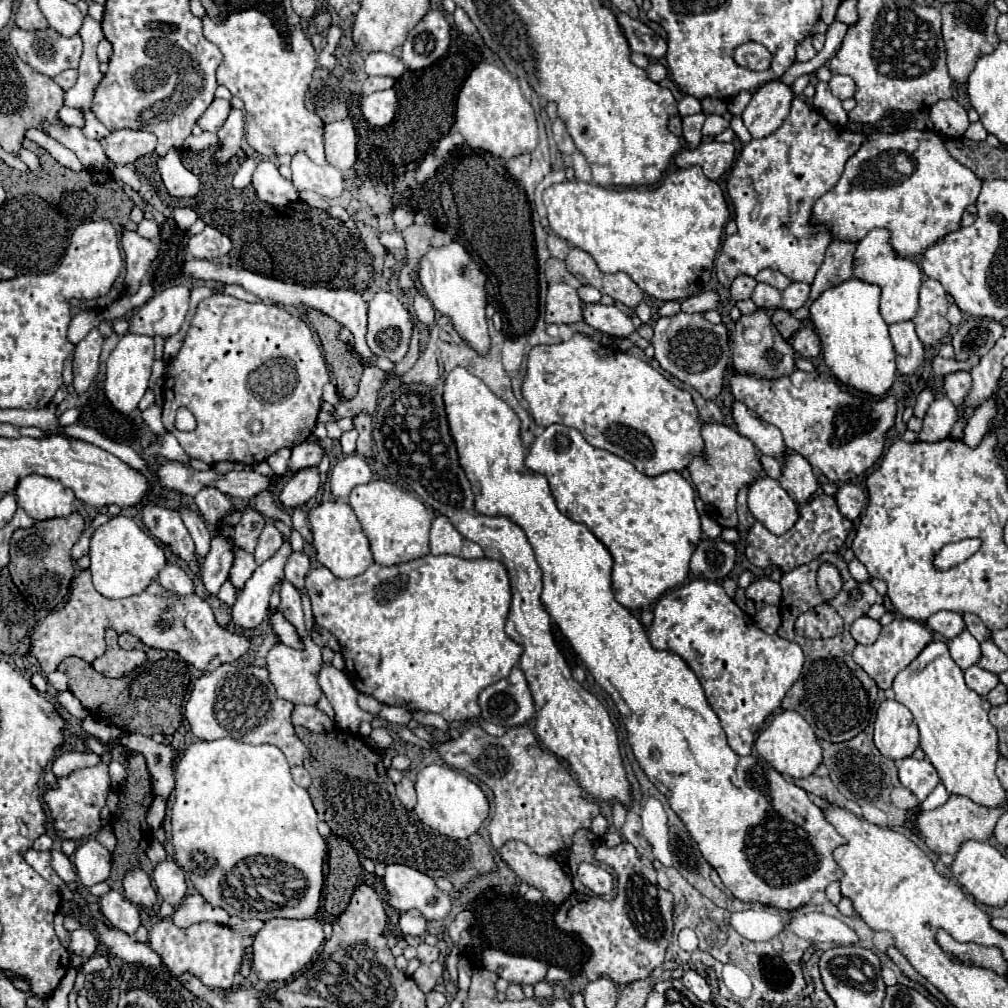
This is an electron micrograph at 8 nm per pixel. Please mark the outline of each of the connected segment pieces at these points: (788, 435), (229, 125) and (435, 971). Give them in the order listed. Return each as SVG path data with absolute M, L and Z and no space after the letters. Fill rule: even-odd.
M794 371L790 377L782 377L776 381L732 373L730 387L732 387L736 401L742 401L752 411L756 411L766 423L772 423L782 431L784 443L788 445L788 449L806 457L812 467L820 469L830 481L836 481L836 483L846 483L862 475L868 467L872 467L878 461L884 449L884 435L894 425L894 417L896 417L894 395L870 401L866 393L846 391L840 385L836 385L834 377L820 373L820 371L814 371L814 373Z
M232 107L226 123L220 127L220 131L216 135L218 135L220 145L214 153L214 163L218 167L222 167L240 151L240 143L244 137L244 113L240 109Z
M434 961L434 963L430 963L430 965L420 965L418 971L414 973L414 981L418 983L418 987L420 987L424 993L430 993L430 991L438 985L438 981L440 981L440 977L442 977L442 971L444 971L444 967L442 967L442 963L438 963L438 961Z

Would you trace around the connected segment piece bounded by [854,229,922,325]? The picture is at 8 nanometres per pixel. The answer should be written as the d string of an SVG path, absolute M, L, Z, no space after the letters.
M872 229L858 245L854 253L854 277L860 281L878 285L882 289L882 317L888 325L910 321L918 311L918 289L922 283L920 267L904 257L898 257L888 243L890 233L886 229Z

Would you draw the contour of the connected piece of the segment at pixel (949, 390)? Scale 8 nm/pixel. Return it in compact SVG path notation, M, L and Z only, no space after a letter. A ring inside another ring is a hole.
M956 371L944 377L944 395L956 405L964 407L964 399L972 389L972 377L970 371Z

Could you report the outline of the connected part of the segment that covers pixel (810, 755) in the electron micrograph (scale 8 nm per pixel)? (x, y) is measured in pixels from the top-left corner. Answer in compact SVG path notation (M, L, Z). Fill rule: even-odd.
M782 711L778 713L770 725L760 733L756 739L756 751L760 757L764 757L778 773L790 775L790 777L808 777L816 771L816 767L822 763L822 747L812 731L812 727L806 723L806 719L796 711Z

